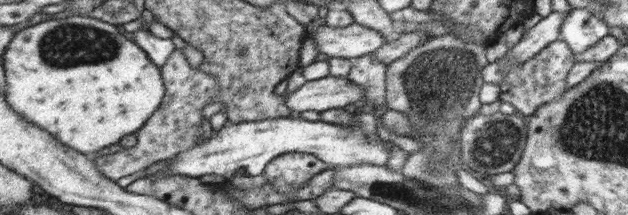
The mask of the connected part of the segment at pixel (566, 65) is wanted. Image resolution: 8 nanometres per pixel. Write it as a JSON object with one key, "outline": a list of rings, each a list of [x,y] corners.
{"outline":[[[556,39],[530,60],[520,64],[520,67],[505,74],[498,84],[500,103],[511,104],[516,109],[516,113],[521,116],[532,115],[539,107],[550,103],[568,89],[568,74],[573,68],[574,61],[573,51],[565,41]]]}

